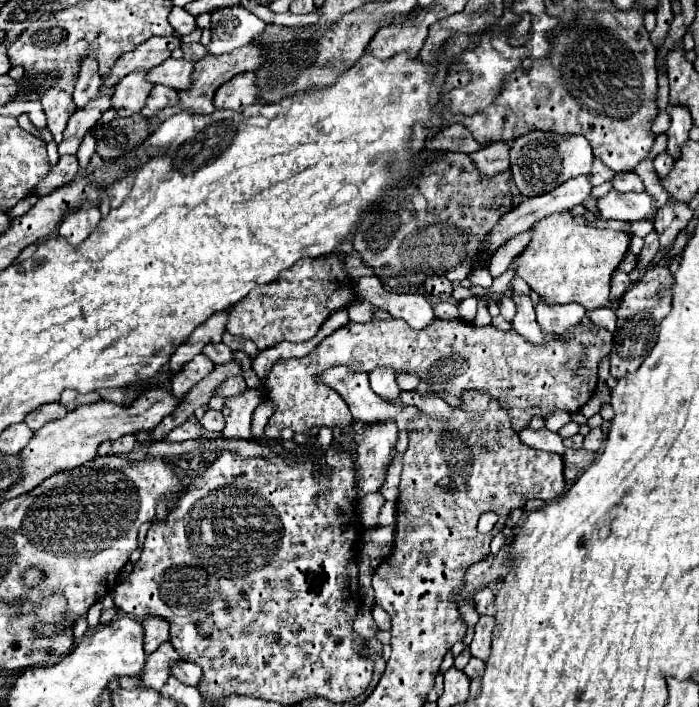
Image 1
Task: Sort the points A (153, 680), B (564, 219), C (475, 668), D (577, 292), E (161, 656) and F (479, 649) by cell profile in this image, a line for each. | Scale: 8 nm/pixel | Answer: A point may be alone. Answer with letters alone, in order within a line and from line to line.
A E
B D
C
F

